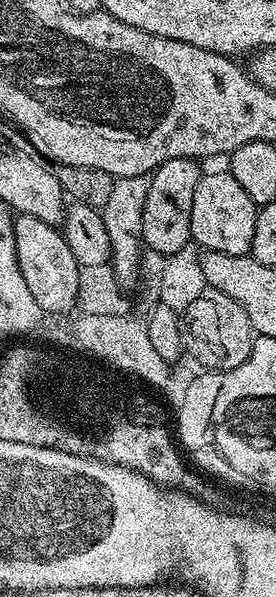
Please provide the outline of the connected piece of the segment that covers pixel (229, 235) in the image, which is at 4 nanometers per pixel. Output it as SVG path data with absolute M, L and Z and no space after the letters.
M206 172L195 187L195 199L191 199L191 231L190 238L202 245L202 250L219 251L227 255L246 256L251 247L251 239L255 235L255 219L258 206L239 187L233 174Z

